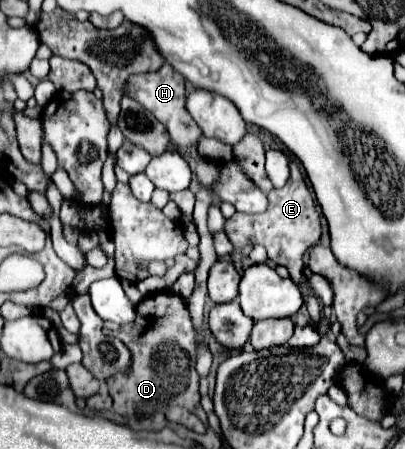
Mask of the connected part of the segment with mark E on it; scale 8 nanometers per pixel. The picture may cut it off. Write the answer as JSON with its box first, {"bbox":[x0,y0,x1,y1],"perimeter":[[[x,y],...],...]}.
{"bbox":[225,161,321,287],"perimeter":[[[291,161],[289,167],[291,167],[291,177],[289,177],[287,185],[281,189],[273,189],[269,193],[269,209],[261,215],[235,213],[231,219],[227,219],[225,233],[237,249],[243,249],[247,243],[263,245],[273,263],[285,265],[291,279],[297,285],[307,287],[303,275],[303,255],[307,249],[317,245],[317,239],[321,237],[321,217],[317,215],[317,205],[315,205],[315,201],[307,189],[307,183],[301,175],[299,163]]]}

